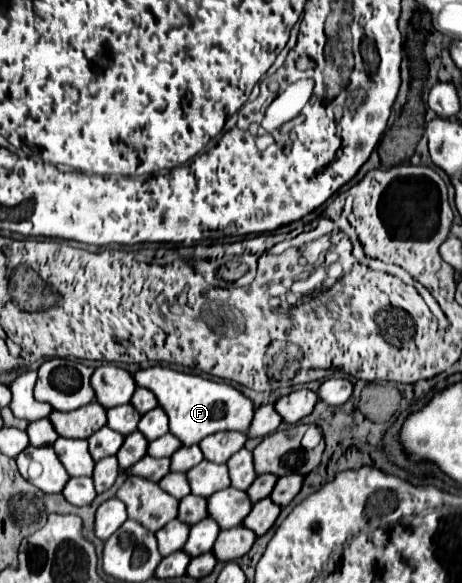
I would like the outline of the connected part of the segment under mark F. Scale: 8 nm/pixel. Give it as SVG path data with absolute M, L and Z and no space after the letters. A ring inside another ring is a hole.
M152 366L146 370L138 370L134 374L138 386L144 386L154 392L160 406L166 410L170 418L170 432L182 440L184 446L198 444L202 438L222 432L222 430L238 430L248 432L250 420L254 418L254 404L240 390L226 382L208 380L196 374L176 372L164 366Z

